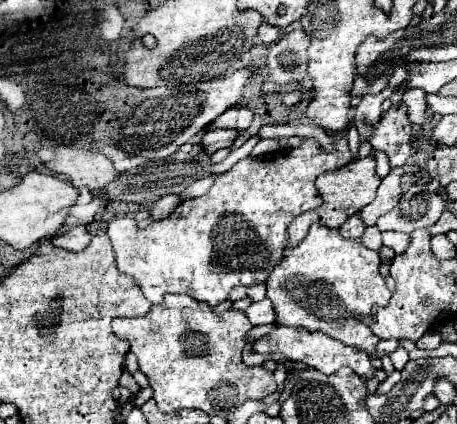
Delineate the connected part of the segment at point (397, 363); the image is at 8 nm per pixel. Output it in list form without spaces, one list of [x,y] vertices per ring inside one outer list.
[[[402,346],[398,347],[398,350],[394,350],[394,352],[389,354],[390,359],[394,362],[394,368],[397,371],[401,371],[409,360],[408,353]]]

